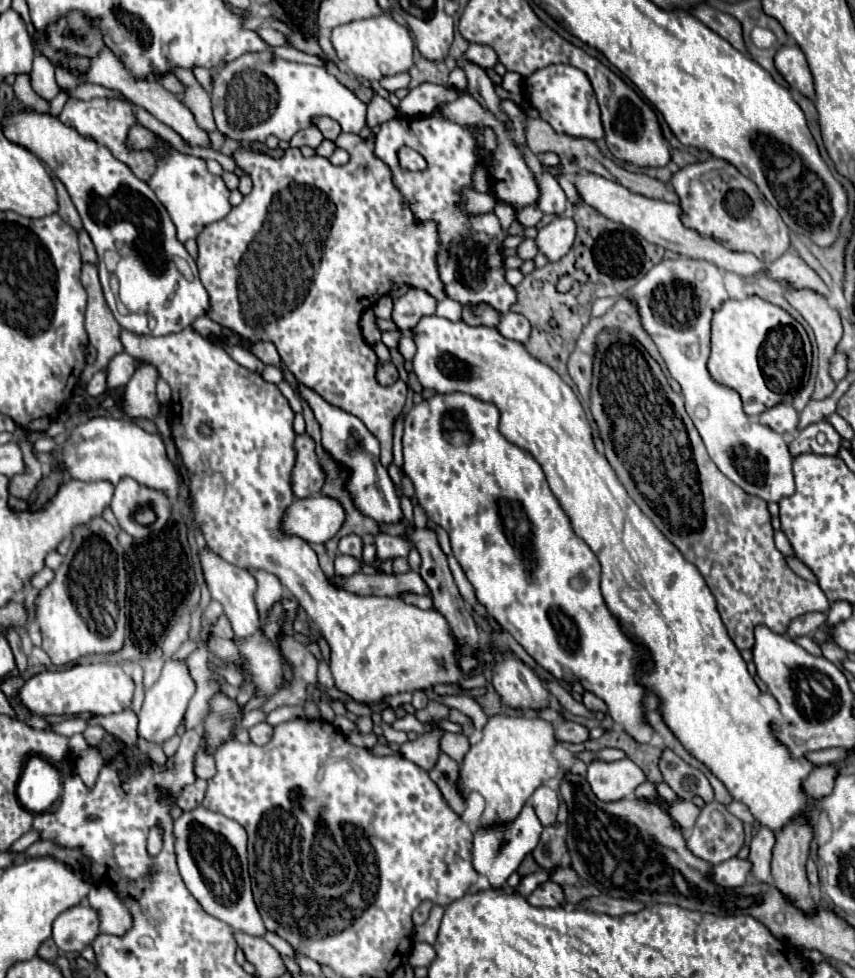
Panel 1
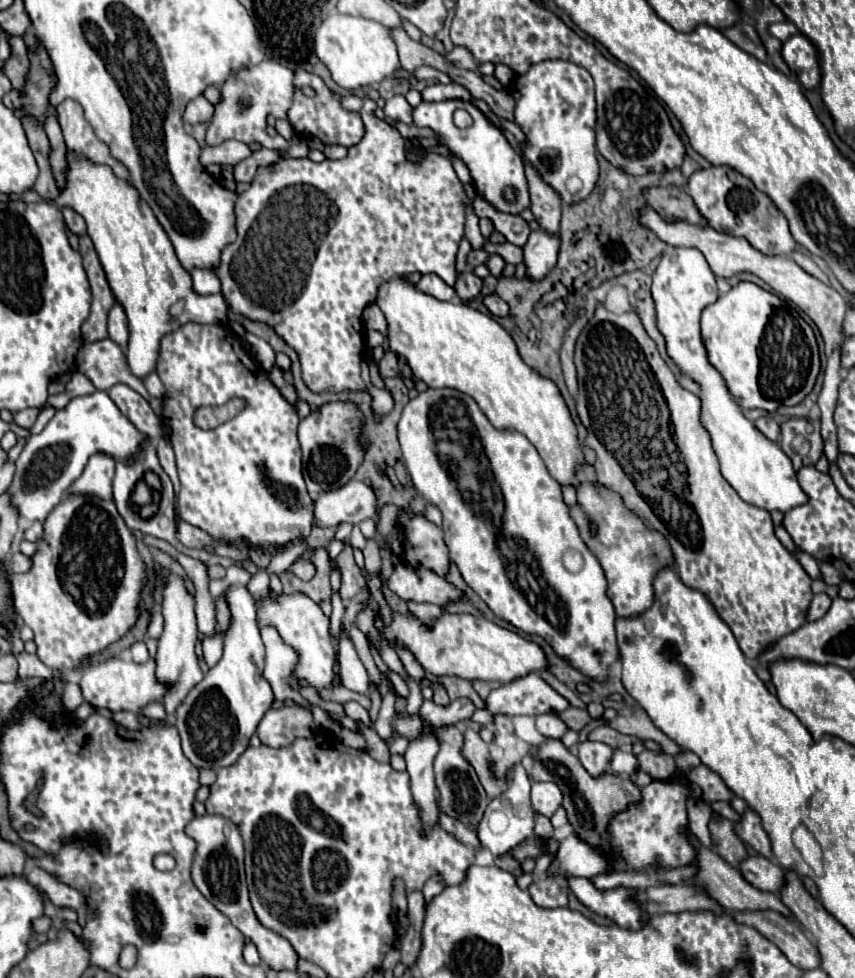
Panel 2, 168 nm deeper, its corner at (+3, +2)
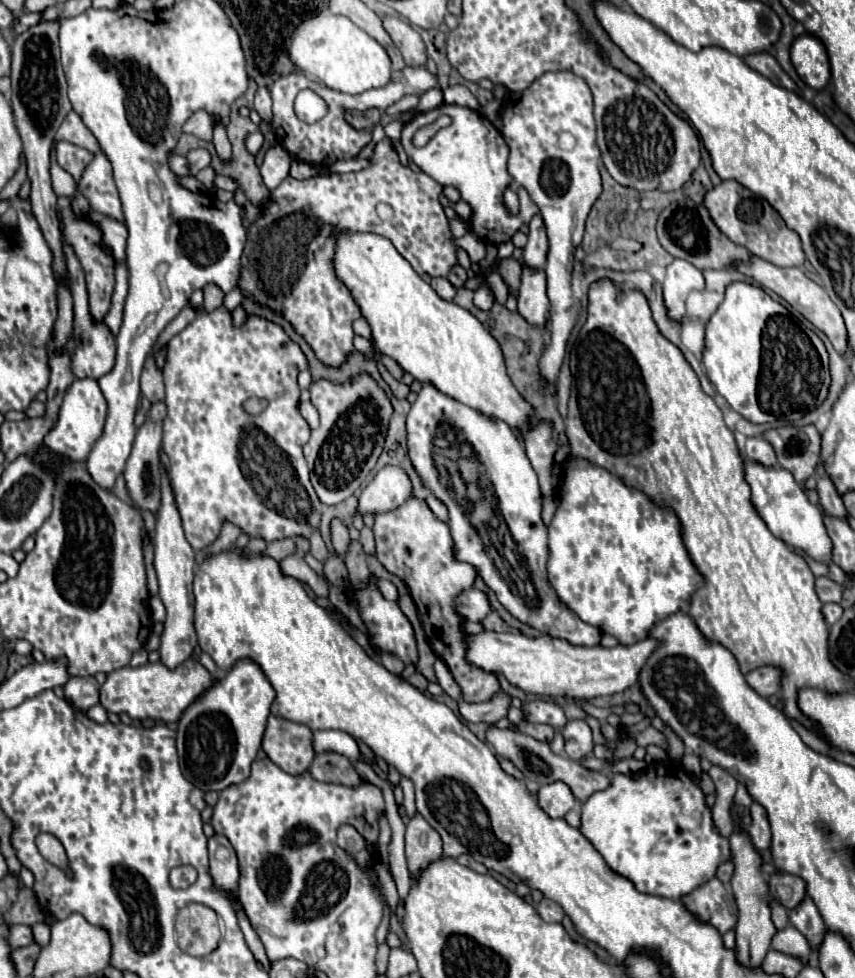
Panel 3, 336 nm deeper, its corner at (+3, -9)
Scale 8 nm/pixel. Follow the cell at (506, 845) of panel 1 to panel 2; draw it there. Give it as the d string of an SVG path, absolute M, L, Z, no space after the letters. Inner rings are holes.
M519 764L519 766L515 766L511 786L505 792L501 792L497 798L491 800L481 824L477 824L475 832L477 832L477 838L481 842L481 848L489 850L495 858L509 854L517 844L523 844L525 840L529 840L529 836L533 836L535 810L533 810L531 800L529 800L529 790L531 790L531 786L529 786L527 774L525 774L523 766Z

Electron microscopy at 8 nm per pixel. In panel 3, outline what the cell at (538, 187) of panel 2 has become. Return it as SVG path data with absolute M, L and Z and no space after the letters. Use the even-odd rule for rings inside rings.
M535 215L529 223L529 233L527 233L527 245L523 247L523 255L521 255L521 265L523 267L531 267L531 269L543 269L545 267L545 259L547 259L547 233L545 233L545 225L541 215Z

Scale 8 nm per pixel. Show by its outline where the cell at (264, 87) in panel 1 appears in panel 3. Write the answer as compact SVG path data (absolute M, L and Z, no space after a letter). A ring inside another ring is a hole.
M193 149L187 153L187 163L191 175L197 175L203 167L209 167L209 151L207 149Z

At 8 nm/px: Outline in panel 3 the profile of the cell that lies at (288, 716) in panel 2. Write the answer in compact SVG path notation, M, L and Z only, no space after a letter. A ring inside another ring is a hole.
M269 715L263 735L263 751L285 773L301 775L309 769L315 757L311 737L313 731L309 727Z

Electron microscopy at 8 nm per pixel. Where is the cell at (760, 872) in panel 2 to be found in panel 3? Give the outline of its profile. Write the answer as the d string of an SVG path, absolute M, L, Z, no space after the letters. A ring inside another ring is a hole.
M771 875L769 877L769 887L771 887L771 895L775 899L779 899L779 903L785 909L793 909L797 907L797 903L801 903L801 899L805 899L807 895L807 887L805 881L797 875Z

